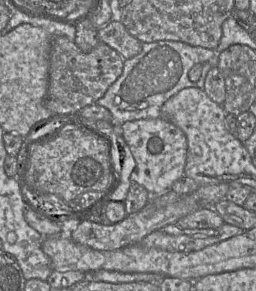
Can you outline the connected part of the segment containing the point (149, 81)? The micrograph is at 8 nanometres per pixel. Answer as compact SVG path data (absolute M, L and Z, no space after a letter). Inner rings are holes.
M161 40L143 43L142 51L124 61L123 72L108 88L105 95L96 104L108 109L115 127L121 128L125 122L160 117L161 107L180 90L197 87L204 90L205 78L198 81L189 79L189 70L197 63L205 63L219 56L215 49L192 46L181 41Z

